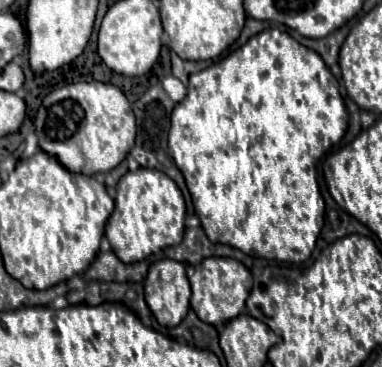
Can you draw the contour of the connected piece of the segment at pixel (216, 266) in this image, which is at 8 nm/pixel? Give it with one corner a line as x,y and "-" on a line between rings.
204,258
198,266
194,266
194,274
190,276
191,298
190,306
202,322
218,324
228,322
244,312
246,298
252,290
253,279
251,271
238,260
232,258

